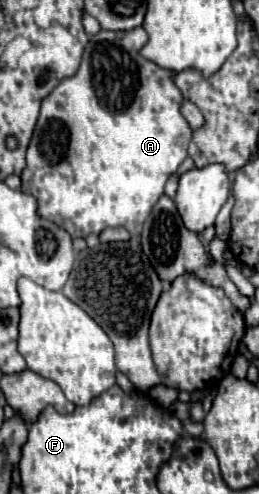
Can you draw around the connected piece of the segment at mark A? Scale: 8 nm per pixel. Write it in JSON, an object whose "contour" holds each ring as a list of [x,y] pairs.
{"contour":[[[136,27],[136,31],[100,31],[100,33],[92,35],[86,49],[84,49],[84,57],[82,57],[78,73],[68,77],[68,79],[62,79],[60,85],[42,103],[40,119],[36,123],[32,141],[30,141],[28,151],[26,151],[26,169],[20,175],[22,193],[34,195],[36,201],[38,201],[38,215],[42,219],[48,219],[48,221],[56,223],[60,229],[68,231],[72,239],[88,237],[92,233],[98,235],[106,227],[124,227],[124,229],[128,229],[128,233],[132,237],[138,237],[146,217],[150,215],[150,211],[154,209],[158,199],[164,195],[166,181],[170,179],[170,175],[174,175],[178,165],[188,157],[186,149],[188,149],[188,143],[192,139],[192,129],[190,129],[188,121],[180,115],[182,93],[172,83],[172,75],[174,75],[172,71],[166,71],[166,69],[158,67],[156,63],[152,63],[152,61],[148,61],[146,57],[140,55],[140,49],[144,45],[146,45],[146,31],[142,27]]]}

